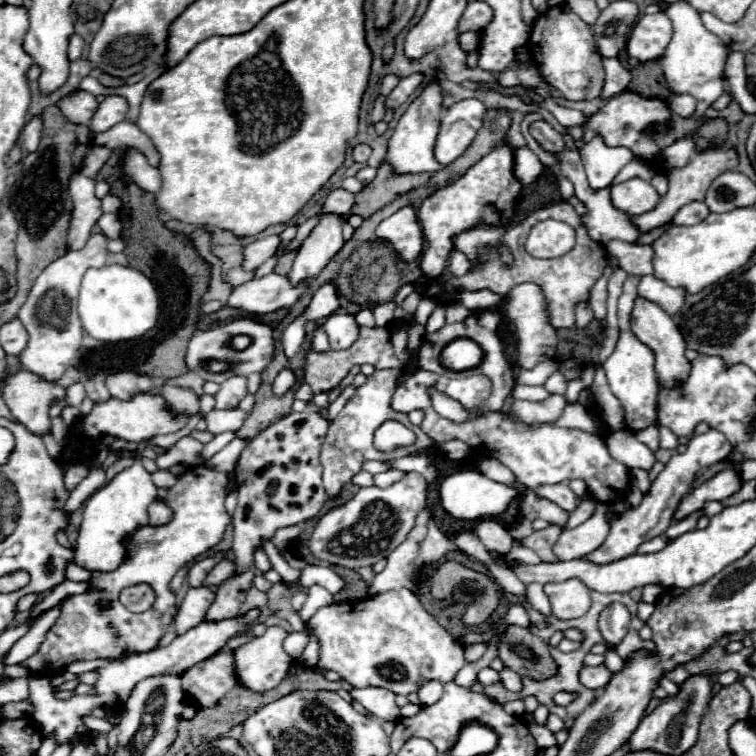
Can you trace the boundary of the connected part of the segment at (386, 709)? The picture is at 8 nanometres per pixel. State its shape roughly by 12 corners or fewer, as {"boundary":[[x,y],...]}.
{"boundary":[[385,688],[353,689],[373,716],[399,720],[395,694]]}

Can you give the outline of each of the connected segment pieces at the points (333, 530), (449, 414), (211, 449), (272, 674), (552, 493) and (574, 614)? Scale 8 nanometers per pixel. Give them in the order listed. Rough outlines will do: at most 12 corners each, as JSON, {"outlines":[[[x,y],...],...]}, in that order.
{"outlines":[[[427,480],[361,488],[315,526],[315,558],[387,558],[413,528]],[[431,390],[433,408],[443,418],[463,422],[469,414],[459,402]],[[235,432],[217,434],[203,448],[203,458],[209,460],[225,448]],[[271,626],[235,650],[237,678],[275,688],[291,666],[287,632]],[[567,482],[539,486],[537,494],[565,512],[575,512],[581,498]],[[579,580],[549,582],[545,594],[557,618],[579,618],[589,590]]]}

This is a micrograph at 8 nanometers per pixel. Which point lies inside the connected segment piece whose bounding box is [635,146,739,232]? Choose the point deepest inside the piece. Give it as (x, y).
(687, 184)

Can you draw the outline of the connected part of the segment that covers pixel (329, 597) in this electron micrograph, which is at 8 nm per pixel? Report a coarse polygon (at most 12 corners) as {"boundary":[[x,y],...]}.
{"boundary":[[323,586],[307,590],[307,602],[299,614],[307,620],[317,608],[333,602],[333,594]]}

